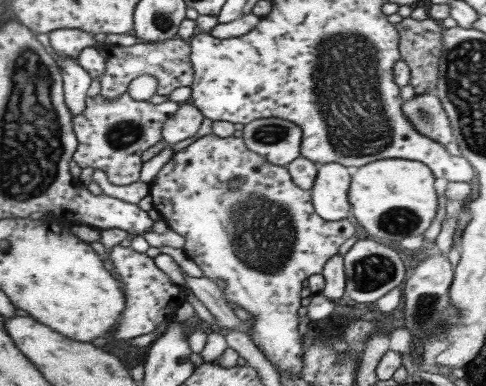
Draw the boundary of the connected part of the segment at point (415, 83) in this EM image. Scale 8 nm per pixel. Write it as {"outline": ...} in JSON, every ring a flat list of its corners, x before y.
{"outline":[[411,16,401,18,396,24,395,29,398,33,397,49,400,59,402,59,409,68,409,84,412,86,415,94,429,93,433,94,436,86,437,62,440,56,441,32,443,27,439,22,429,17,424,20,416,20]]}

